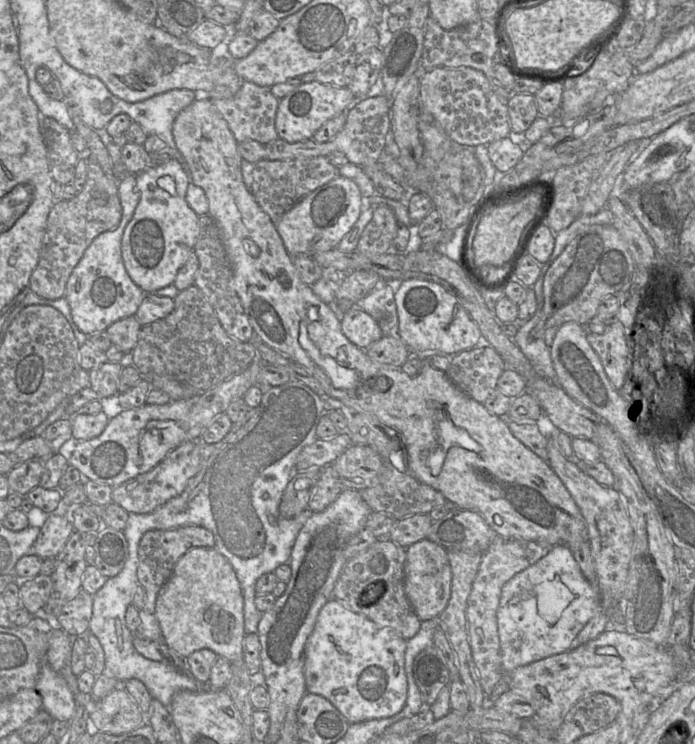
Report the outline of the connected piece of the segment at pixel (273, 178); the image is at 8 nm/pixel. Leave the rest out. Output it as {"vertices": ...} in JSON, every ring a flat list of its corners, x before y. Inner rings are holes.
{"vertices":[[325,156,288,160,263,159,254,164,251,193,276,224,302,198,339,176,339,168,332,165]]}

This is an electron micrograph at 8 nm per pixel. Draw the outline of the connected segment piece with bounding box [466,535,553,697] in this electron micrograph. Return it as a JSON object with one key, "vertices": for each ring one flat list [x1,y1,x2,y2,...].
{"vertices":[[498,535,482,556,468,597,466,617,472,658,476,666,483,693,486,697,492,694,496,684,506,675,502,668,497,624,497,609,500,603,502,587,515,574,531,566,548,554,552,548,553,545,545,541,504,538]]}

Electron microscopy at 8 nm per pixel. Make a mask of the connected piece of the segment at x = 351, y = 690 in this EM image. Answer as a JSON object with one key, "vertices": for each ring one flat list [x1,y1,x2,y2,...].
{"vertices":[[331,599,320,610,305,645,306,690,328,699,350,724,391,717,406,702,406,642,394,629,380,626]]}

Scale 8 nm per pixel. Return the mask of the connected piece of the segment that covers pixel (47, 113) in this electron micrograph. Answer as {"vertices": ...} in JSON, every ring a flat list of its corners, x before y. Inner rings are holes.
{"vertices":[[36,78,28,79,29,93,38,107,41,117,54,118,70,132,75,131,75,124,68,112,67,103,51,99,37,82]]}

